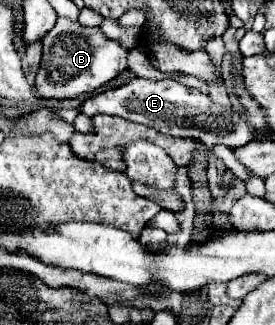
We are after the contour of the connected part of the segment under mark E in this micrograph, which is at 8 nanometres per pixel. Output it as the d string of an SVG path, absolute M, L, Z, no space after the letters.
M133 78L125 86L103 90L93 94L81 104L81 112L87 116L95 114L111 114L121 116L131 122L145 124L149 128L155 128L157 132L171 134L171 136L183 136L183 138L197 138L205 146L225 144L229 148L245 146L253 140L251 126L233 110L225 110L217 102L209 100L203 92L195 88L187 88L173 80L145 80L145 78Z

